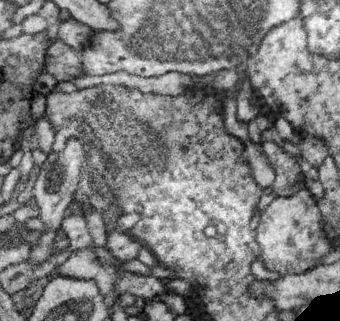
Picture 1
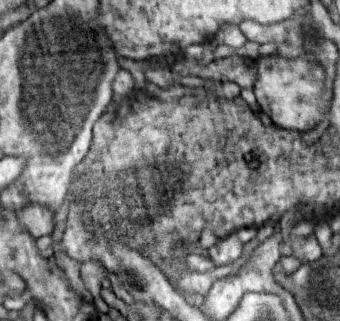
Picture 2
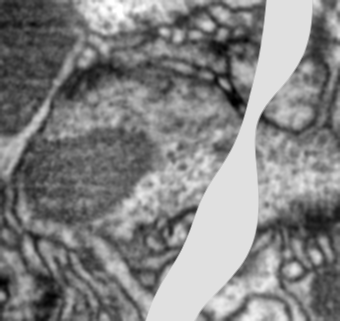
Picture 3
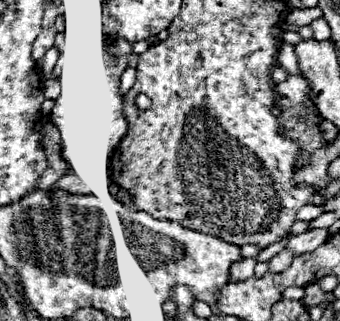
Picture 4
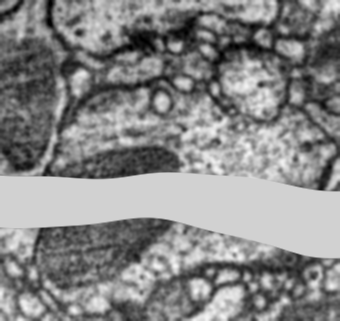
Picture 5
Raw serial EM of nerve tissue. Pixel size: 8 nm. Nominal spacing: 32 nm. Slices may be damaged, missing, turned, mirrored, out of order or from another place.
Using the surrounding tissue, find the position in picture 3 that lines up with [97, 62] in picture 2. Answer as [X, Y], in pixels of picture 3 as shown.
[67, 38]

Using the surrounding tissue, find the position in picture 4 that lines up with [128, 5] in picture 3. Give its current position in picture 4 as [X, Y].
[15, 140]

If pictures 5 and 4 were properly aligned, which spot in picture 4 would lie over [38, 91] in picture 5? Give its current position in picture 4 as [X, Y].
[79, 229]

